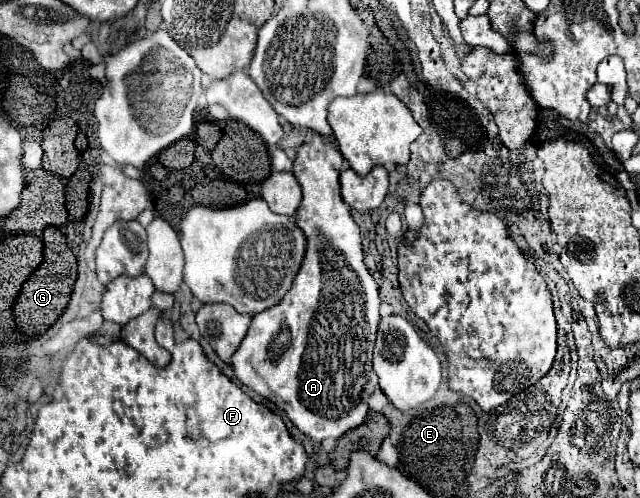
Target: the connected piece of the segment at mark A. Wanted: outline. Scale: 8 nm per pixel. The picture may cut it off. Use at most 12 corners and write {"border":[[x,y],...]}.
{"border":[[296,150],[306,258],[236,378],[318,442],[378,388],[378,284],[344,158]]}

